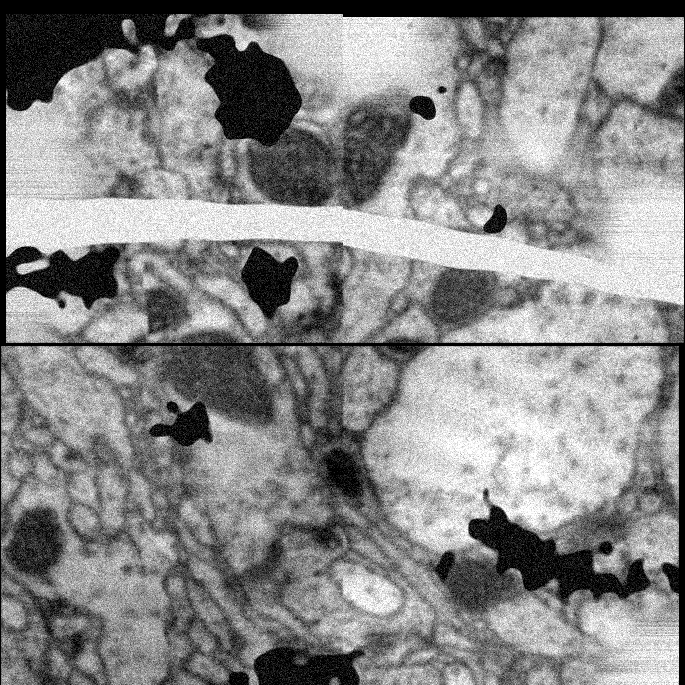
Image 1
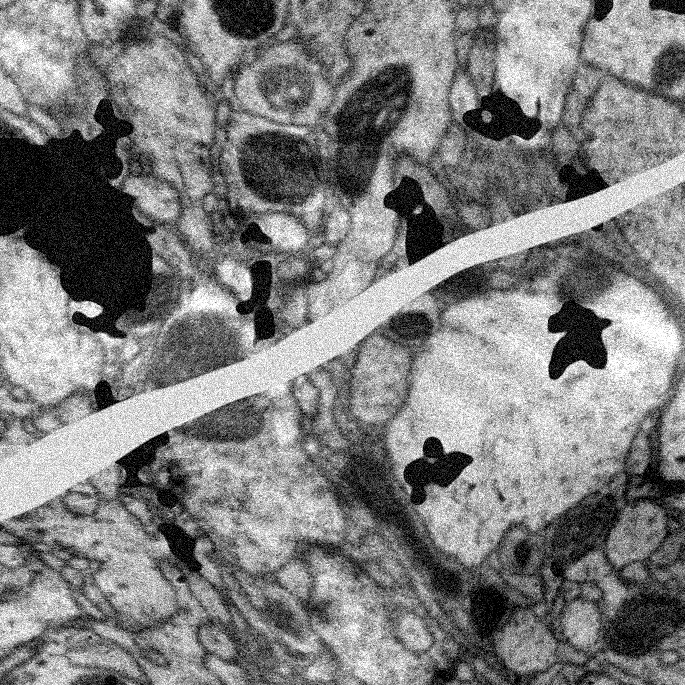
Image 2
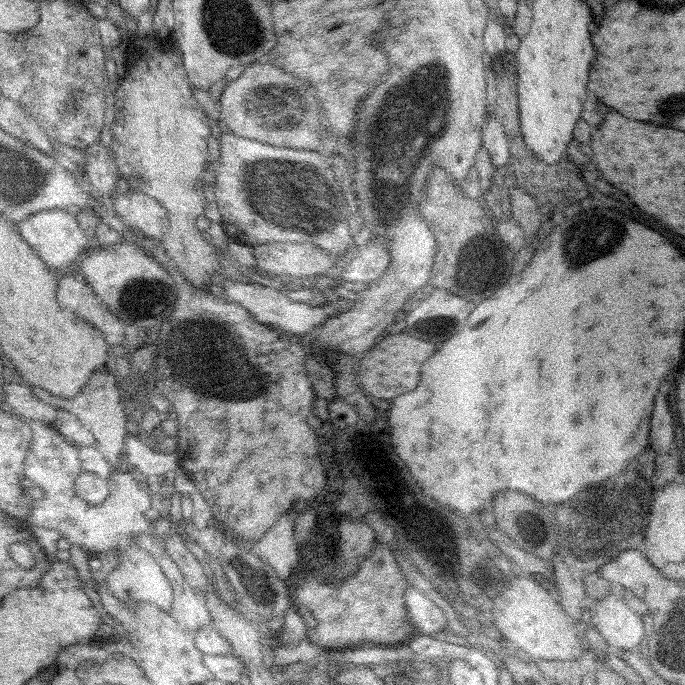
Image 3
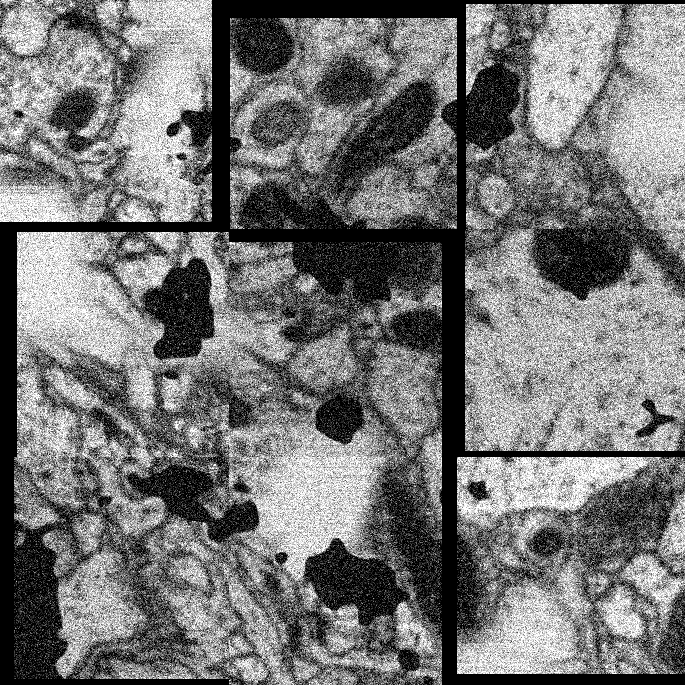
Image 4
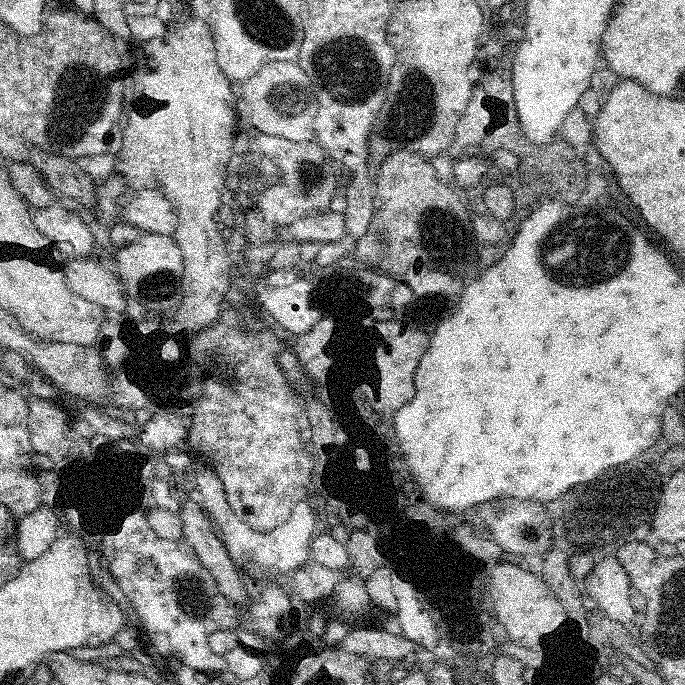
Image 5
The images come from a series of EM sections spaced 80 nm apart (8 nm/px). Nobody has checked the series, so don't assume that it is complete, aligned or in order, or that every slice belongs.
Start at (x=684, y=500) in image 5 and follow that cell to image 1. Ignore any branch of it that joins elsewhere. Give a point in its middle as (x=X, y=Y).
(x=657, y=541)

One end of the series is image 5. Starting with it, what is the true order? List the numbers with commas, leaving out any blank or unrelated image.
5, 4, 3, 2, 1

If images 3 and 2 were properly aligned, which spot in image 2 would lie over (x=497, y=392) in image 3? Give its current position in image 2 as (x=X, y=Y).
(x=491, y=412)

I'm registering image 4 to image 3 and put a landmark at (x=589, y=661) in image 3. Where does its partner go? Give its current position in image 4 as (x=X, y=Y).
(x=594, y=662)

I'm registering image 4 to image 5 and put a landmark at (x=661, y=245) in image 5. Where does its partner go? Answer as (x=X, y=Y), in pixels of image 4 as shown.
(x=665, y=247)

